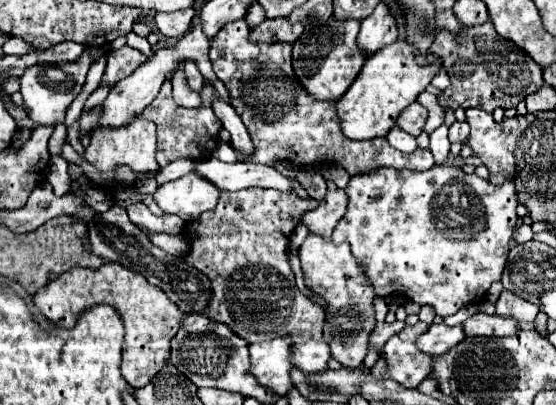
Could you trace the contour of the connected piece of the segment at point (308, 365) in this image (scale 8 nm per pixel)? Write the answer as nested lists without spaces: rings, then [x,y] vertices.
[[[245,188],[237,192],[221,192],[215,210],[203,212],[199,218],[187,222],[183,226],[183,236],[189,240],[189,250],[183,260],[203,272],[211,280],[211,300],[207,304],[205,314],[221,324],[227,324],[239,338],[249,344],[267,340],[267,332],[275,332],[277,336],[291,336],[291,362],[299,366],[303,372],[319,372],[327,368],[331,358],[327,342],[323,342],[323,322],[325,310],[315,304],[309,296],[305,296],[297,284],[295,274],[289,264],[289,238],[299,224],[301,214],[319,206],[313,198],[299,198],[295,192],[279,192],[271,188]]]

